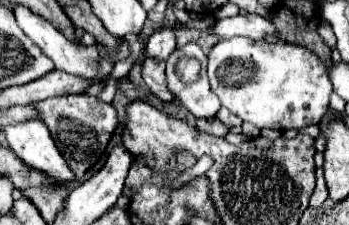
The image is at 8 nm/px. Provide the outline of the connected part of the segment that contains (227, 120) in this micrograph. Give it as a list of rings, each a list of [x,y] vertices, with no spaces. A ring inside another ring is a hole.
[[[220,108],[218,114],[216,114],[216,118],[218,118],[226,128],[234,128],[234,126],[240,126],[240,124],[242,124],[242,120],[240,120],[238,116],[230,114],[226,108]]]

